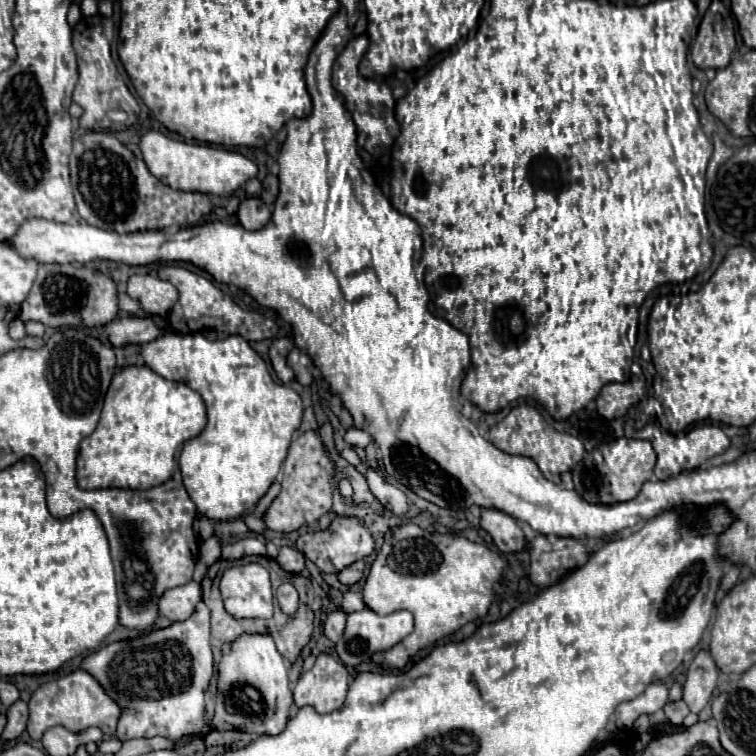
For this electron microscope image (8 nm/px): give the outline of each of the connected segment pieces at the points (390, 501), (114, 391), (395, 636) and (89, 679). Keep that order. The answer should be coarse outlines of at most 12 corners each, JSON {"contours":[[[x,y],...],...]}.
{"contours":[[[353,448],[341,456],[365,474],[369,490],[393,514],[407,514],[407,496]],[[147,366],[113,376],[79,444],[83,490],[163,484],[207,424]],[[411,612],[347,614],[337,654],[367,662],[413,632]],[[85,670],[39,686],[29,736],[111,726],[121,706]]]}

